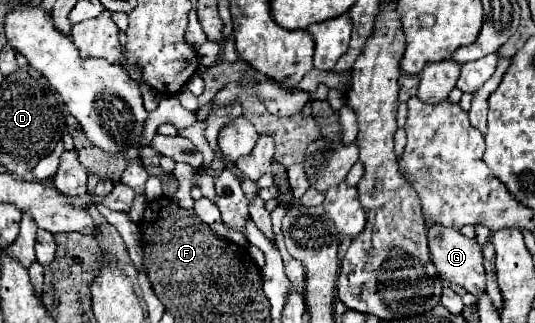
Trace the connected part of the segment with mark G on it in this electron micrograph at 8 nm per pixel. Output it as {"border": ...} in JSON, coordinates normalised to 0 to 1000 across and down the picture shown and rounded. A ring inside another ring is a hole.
{"border":[[[813,693],[798,712],[798,737],[802,737],[806,805],[824,854],[824,867],[836,879],[854,879],[854,885],[869,892],[873,904],[895,916],[907,898],[907,836],[903,836],[899,762],[892,755],[892,743],[865,731],[850,706],[832,706],[821,693]]]}

